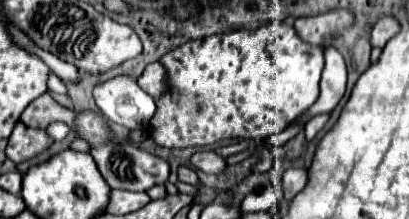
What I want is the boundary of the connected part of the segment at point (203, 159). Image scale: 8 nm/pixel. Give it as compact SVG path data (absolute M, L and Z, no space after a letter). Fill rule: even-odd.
M199 151L191 157L191 165L199 167L205 173L221 174L225 171L227 164L225 158L213 151Z

